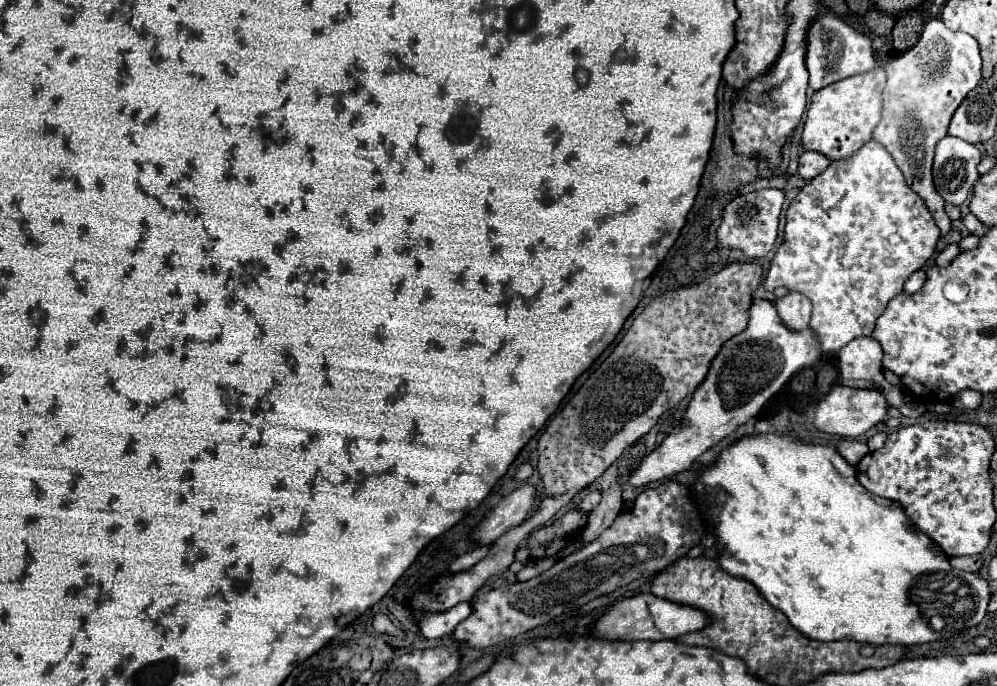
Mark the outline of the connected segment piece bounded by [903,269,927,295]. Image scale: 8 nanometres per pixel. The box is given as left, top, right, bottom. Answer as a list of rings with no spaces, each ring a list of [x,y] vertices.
[[[923,269],[915,271],[915,273],[907,279],[907,283],[905,283],[903,291],[905,291],[907,295],[913,295],[913,291],[917,291],[917,289],[921,289],[921,287],[923,287],[925,279],[927,279],[927,275],[925,275],[925,271],[923,271]]]

